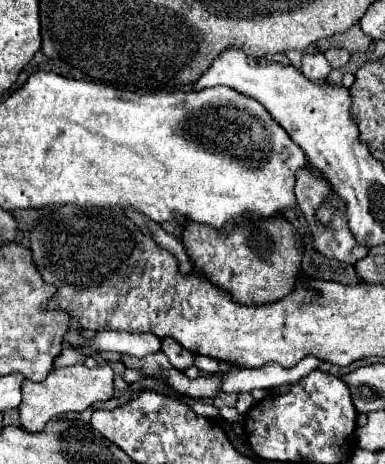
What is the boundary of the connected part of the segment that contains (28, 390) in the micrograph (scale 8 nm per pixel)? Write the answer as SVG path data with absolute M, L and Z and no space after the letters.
M81 363L71 365L71 367L61 367L53 369L49 377L41 383L25 381L23 383L23 401L19 405L19 417L21 417L21 427L29 433L41 431L45 423L57 415L65 413L79 413L87 407L91 407L95 401L107 401L115 395L113 387L113 369L109 365L99 365L99 367L85 367Z

